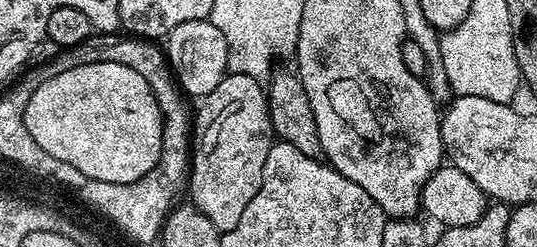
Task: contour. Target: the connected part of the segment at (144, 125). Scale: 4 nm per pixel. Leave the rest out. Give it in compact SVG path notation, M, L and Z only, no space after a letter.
M82 64L45 80L45 84L29 96L23 119L29 136L37 140L37 148L49 152L49 156L59 162L77 168L83 178L101 180L105 184L129 184L133 180L141 180L161 155L162 112L156 91L144 76L125 64Z

